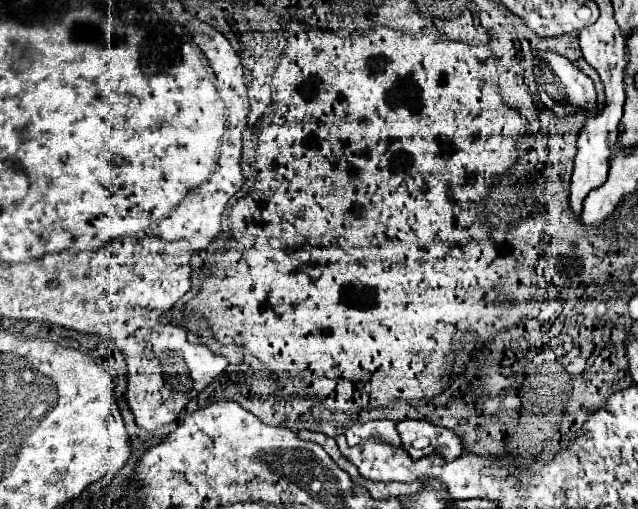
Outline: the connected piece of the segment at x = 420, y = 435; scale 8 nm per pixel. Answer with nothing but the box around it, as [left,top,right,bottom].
[397,420,463,462]

